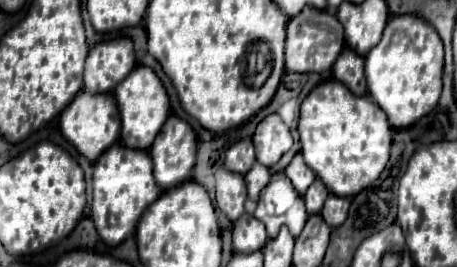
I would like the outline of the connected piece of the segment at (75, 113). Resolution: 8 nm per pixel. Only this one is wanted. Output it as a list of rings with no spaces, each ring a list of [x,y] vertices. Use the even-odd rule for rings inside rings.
[[[80,91],[72,101],[66,111],[60,115],[60,129],[62,135],[88,159],[94,161],[98,155],[110,147],[118,135],[120,135],[120,115],[118,115],[118,103],[112,93],[98,93],[90,95],[88,91]]]

